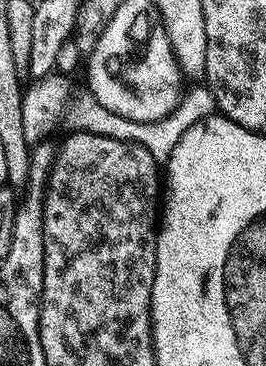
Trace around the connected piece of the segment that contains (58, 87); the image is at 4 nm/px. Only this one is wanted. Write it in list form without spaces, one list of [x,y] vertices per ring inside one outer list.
[[[55,72],[46,74],[43,78],[35,79],[29,86],[25,87],[22,95],[22,111],[24,112],[24,140],[31,144],[45,142],[51,137],[50,132],[57,126],[62,118],[62,113],[70,106],[70,122],[75,131],[83,130],[92,136],[108,136],[108,140],[124,140],[128,144],[143,146],[152,152],[152,160],[160,164],[170,161],[176,144],[180,144],[180,136],[192,128],[200,120],[204,120],[209,114],[215,113],[216,107],[210,87],[205,84],[194,84],[185,91],[182,101],[177,109],[168,117],[159,122],[140,122],[128,120],[126,116],[116,116],[96,96],[89,92],[78,94],[70,102],[70,82],[67,75]]]

